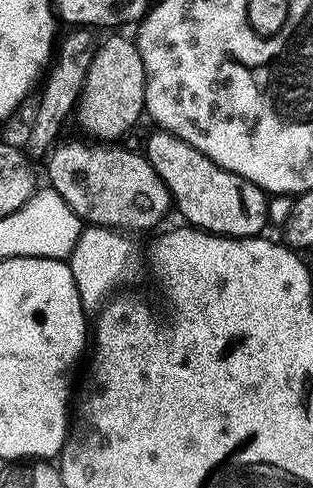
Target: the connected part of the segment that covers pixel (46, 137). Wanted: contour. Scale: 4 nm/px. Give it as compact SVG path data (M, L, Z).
M72 28L69 31L64 39L62 39L63 37L59 39L54 61L47 67L47 70L49 68L48 79L45 80L44 91L40 94L40 103L36 106L36 115L32 118L32 126L30 122L26 130L28 136L26 150L33 159L40 157L40 159L43 159L61 141L62 135L60 133L63 132L68 117L70 120L77 108L77 102L87 79L91 60L98 47L98 38L92 35L95 33L91 29Z

